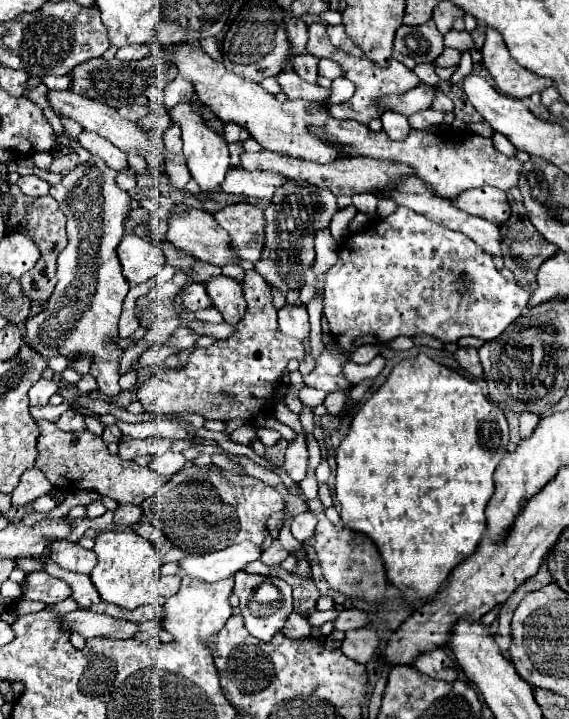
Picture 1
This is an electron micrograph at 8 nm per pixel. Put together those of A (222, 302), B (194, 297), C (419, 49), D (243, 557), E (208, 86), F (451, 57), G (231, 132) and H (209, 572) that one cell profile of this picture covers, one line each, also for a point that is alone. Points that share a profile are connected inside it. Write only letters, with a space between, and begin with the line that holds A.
A
B
C
D H
E
F
G

